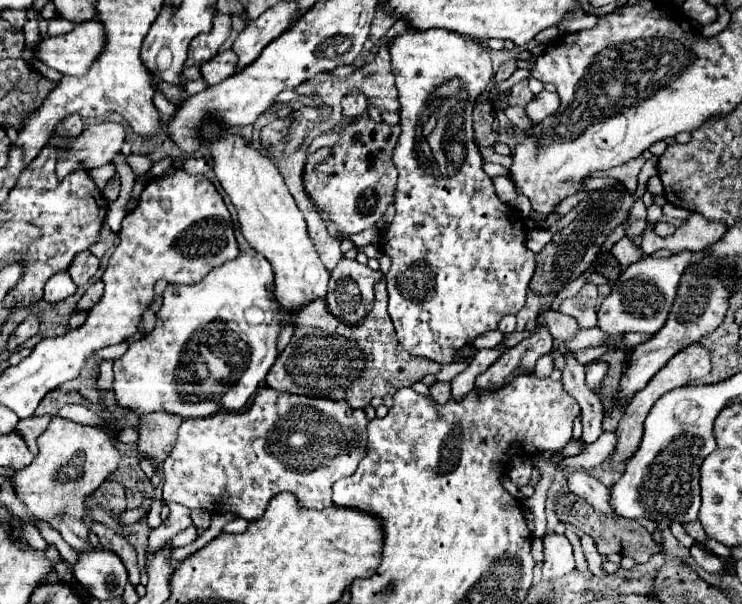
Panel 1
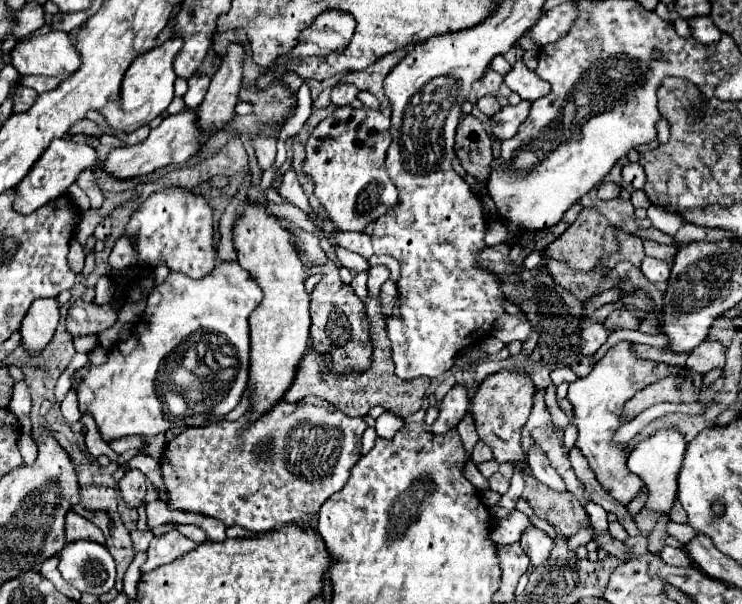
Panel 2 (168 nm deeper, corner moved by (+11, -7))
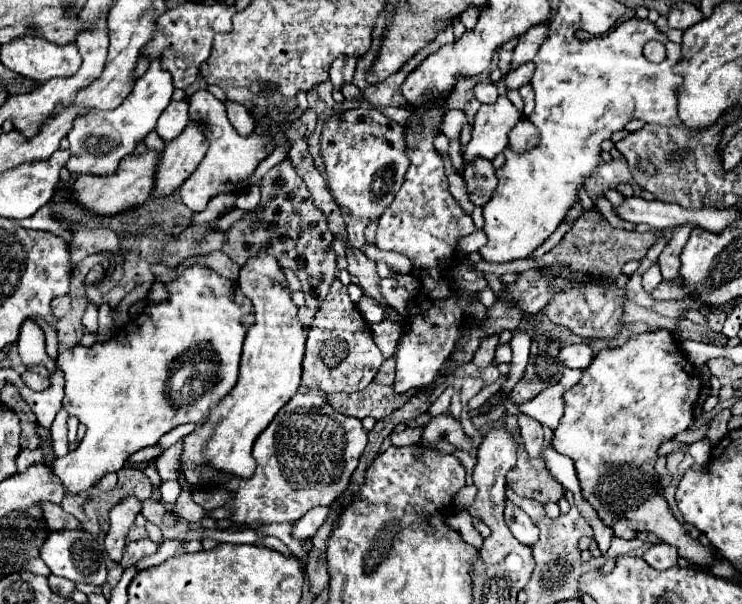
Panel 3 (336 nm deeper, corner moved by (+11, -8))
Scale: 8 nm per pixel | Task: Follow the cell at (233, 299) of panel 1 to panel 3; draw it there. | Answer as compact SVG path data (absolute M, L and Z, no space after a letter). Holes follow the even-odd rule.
M198 265L188 267L178 279L174 279L166 287L168 287L166 303L148 303L144 313L130 319L124 325L124 331L120 329L110 341L94 343L92 347L76 345L74 349L66 349L58 355L58 367L64 371L66 377L66 389L64 389L66 395L62 405L70 415L78 417L80 423L84 423L88 429L82 443L66 457L56 459L52 465L52 473L60 477L68 493L82 493L92 483L96 483L104 473L116 473L120 467L124 467L126 459L134 451L156 445L158 439L170 429L184 423L196 423L196 425L204 423L208 419L210 407L214 407L218 399L224 399L238 381L242 343L246 335L242 317L252 313L252 301L240 291L236 281L220 277L218 273ZM190 349L192 353L214 353L212 361L216 363L216 385L192 403L174 405L170 401L170 387L168 387L172 361L180 353Z

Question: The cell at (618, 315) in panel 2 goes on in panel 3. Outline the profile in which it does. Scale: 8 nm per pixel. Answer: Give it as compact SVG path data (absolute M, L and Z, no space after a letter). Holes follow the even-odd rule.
M666 329L632 335L620 347L602 349L594 357L590 367L586 367L580 383L570 387L562 395L564 415L554 431L552 443L558 453L568 455L574 461L582 485L582 495L598 511L600 519L614 529L616 537L634 539L636 531L650 531L658 535L664 543L674 545L680 551L680 557L688 559L692 565L700 569L710 569L716 559L714 547L692 541L686 527L676 521L664 501L664 493L654 471L656 451L660 443L672 439L676 433L686 431L694 423L694 403L700 397L702 383L698 373L694 371L694 365L684 357L686 355L674 343L670 331Z

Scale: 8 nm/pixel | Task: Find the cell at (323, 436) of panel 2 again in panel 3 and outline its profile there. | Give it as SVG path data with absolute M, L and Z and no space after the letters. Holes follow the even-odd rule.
M286 405L254 443L252 455L256 471L250 479L218 473L216 469L202 465L198 467L200 483L212 485L216 477L224 477L220 487L230 493L230 501L226 505L232 509L230 521L234 523L292 523L308 509L330 505L340 497L358 467L358 459L366 443L368 433L360 419L352 419L342 413L322 413L320 409L300 413L294 409L290 411L290 405Z

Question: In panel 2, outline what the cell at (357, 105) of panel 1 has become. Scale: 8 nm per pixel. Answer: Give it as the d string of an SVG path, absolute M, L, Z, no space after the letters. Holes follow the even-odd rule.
M338 84L332 88L332 104L334 106L342 106L342 104L350 104L356 98L358 90L352 84Z

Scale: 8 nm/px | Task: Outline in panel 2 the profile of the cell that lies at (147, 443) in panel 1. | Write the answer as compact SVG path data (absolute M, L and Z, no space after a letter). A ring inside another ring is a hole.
M128 470L118 482L126 508L138 508L146 500L146 476L140 470Z

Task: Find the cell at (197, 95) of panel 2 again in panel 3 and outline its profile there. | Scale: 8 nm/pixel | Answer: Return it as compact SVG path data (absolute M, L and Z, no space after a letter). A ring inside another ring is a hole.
M206 89L196 91L194 95L188 97L188 105L190 105L190 119L192 121L202 121L208 127L208 141L210 141L210 149L206 153L206 157L202 159L202 163L198 165L198 169L182 183L180 187L180 195L186 207L190 207L192 211L204 211L206 203L222 193L222 191L238 191L240 187L246 185L246 179L254 173L254 169L258 167L258 163L272 151L272 139L264 137L264 135L250 135L250 137L242 137L236 133L236 129L228 123L226 117L226 107Z

